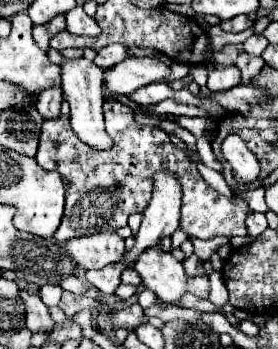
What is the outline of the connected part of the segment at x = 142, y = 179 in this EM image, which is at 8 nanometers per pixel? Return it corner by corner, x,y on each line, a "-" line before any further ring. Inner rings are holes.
105,101
105,129
113,139
109,151
93,151
87,143
81,143
71,129
69,117
59,115
57,119
45,119
39,139
39,151
35,155
41,167
53,167
61,173
65,183
65,215
55,231
57,241
83,237
101,231
117,231
127,225
127,217
145,211
157,171
171,171
183,189
181,205
181,229
191,239
213,239
217,235
233,237
247,235
245,219
249,217
249,205
243,197
223,197
203,181
197,167
179,151
169,135
159,127
147,127
133,123
133,109
121,101

